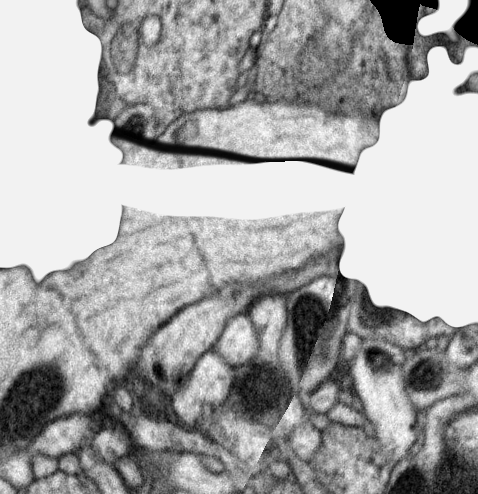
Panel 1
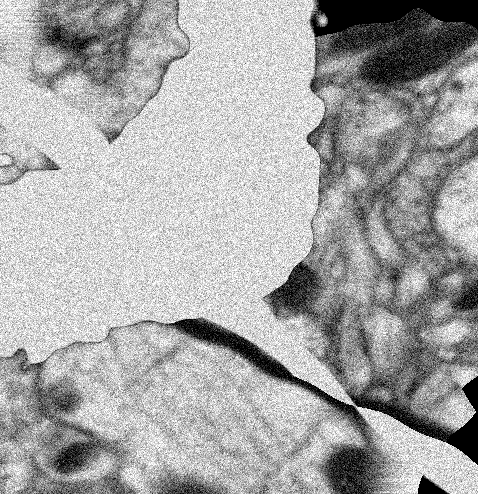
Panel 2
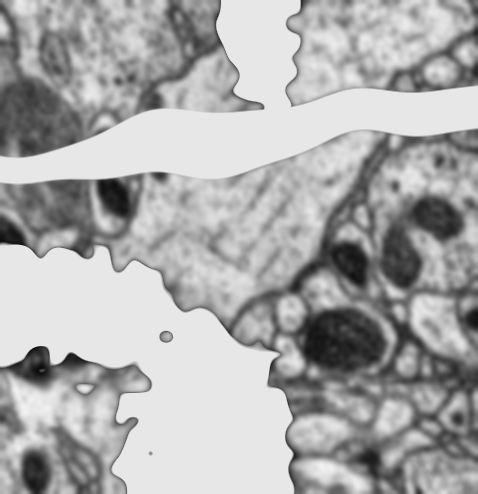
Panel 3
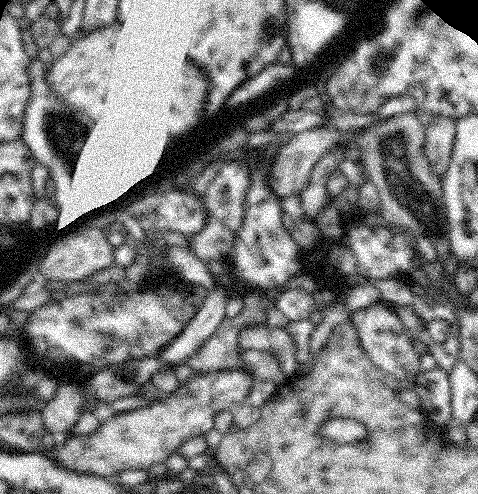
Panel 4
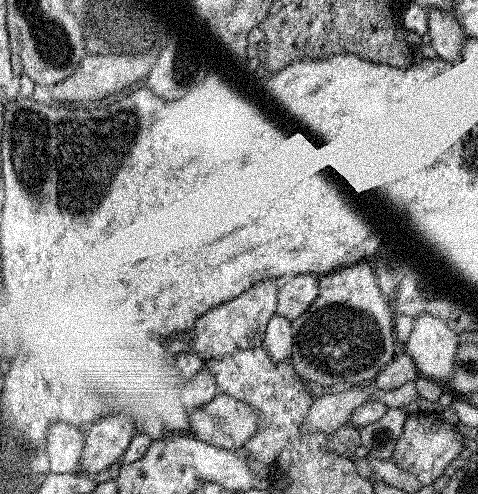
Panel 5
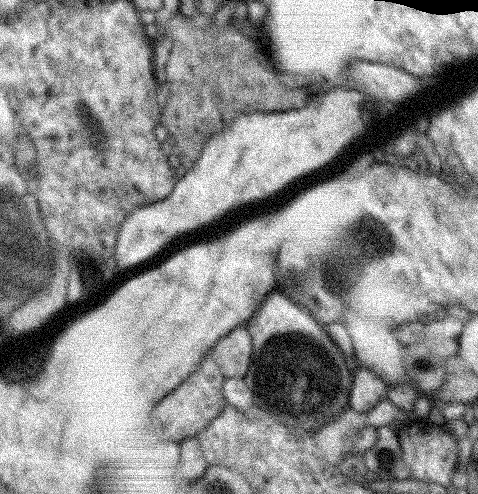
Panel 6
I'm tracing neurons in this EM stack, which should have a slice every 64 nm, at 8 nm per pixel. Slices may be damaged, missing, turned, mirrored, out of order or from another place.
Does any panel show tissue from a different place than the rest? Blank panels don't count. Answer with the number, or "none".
4

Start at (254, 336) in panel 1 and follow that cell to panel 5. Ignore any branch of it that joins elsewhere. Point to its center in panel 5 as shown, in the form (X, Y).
(296, 297)

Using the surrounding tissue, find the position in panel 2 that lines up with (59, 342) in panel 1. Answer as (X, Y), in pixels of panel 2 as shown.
(308, 469)

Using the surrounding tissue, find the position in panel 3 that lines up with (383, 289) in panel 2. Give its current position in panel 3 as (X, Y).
(353, 451)

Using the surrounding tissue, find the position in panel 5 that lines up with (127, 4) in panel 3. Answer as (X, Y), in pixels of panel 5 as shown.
(207, 7)

